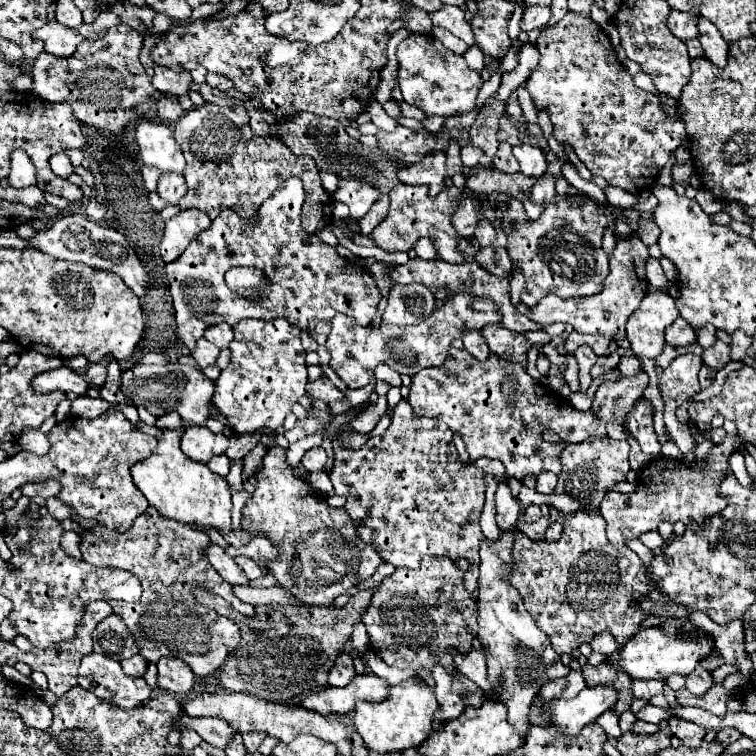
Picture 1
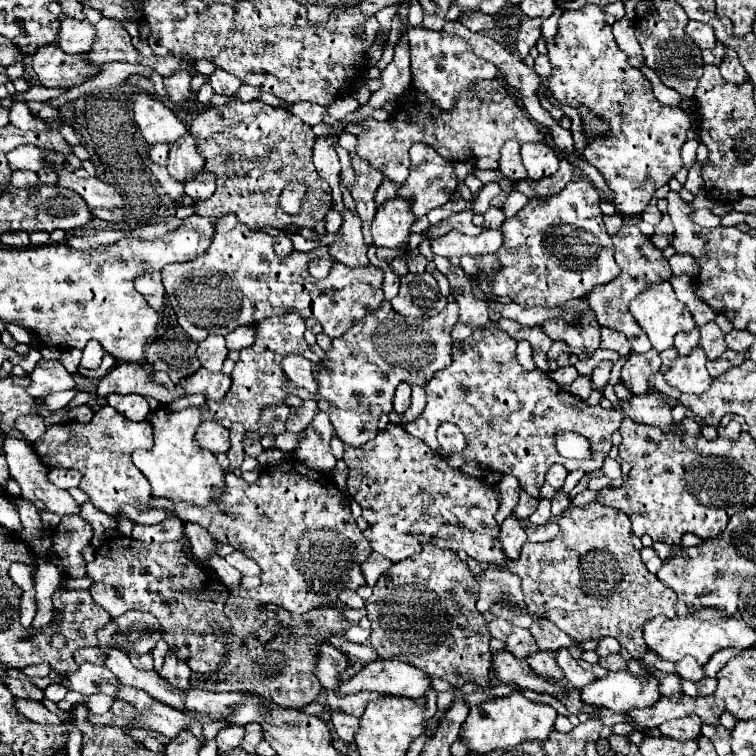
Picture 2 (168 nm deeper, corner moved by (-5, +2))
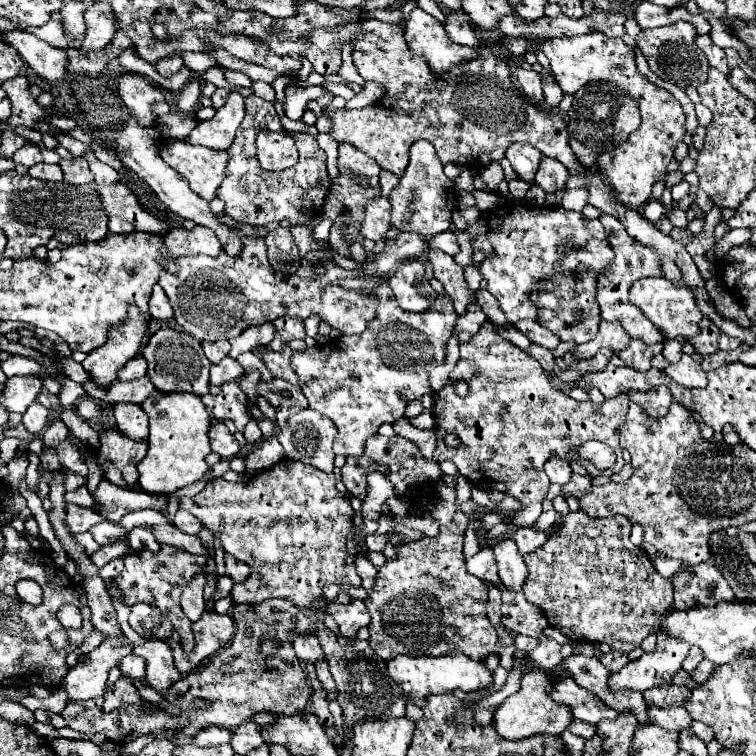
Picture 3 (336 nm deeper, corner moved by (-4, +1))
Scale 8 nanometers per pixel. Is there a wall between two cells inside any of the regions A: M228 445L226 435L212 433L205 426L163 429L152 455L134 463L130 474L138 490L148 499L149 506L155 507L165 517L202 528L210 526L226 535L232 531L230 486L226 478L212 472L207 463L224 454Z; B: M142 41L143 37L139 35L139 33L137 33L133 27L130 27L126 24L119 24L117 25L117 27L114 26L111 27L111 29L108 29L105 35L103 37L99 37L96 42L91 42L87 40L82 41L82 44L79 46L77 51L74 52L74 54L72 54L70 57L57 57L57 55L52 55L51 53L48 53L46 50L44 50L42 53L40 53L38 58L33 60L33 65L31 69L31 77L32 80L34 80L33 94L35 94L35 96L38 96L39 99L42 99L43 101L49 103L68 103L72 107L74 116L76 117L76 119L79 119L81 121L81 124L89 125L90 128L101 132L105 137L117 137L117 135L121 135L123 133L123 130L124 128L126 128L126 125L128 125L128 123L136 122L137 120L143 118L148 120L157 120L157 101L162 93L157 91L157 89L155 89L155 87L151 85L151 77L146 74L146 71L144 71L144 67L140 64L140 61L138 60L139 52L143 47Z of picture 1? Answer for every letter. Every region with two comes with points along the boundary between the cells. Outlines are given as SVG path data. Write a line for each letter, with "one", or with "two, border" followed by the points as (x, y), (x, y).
A: two, border (183, 430), (180, 438), (181, 449), (193, 460), (206, 464)
B: one

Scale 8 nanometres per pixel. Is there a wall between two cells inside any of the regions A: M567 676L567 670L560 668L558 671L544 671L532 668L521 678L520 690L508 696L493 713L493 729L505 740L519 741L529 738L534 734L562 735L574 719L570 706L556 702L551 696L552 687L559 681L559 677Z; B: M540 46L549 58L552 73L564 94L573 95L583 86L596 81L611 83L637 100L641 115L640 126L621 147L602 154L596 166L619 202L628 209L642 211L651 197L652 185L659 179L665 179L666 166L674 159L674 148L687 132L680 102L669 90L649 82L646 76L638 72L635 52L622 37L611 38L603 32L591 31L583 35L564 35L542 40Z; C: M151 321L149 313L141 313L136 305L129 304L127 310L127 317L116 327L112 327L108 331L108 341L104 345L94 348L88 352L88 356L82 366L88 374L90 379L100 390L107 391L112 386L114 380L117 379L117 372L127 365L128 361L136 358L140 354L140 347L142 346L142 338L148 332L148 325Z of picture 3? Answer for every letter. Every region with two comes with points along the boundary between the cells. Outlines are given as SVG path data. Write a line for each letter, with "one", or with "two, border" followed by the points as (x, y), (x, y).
A: one
B: one
C: one

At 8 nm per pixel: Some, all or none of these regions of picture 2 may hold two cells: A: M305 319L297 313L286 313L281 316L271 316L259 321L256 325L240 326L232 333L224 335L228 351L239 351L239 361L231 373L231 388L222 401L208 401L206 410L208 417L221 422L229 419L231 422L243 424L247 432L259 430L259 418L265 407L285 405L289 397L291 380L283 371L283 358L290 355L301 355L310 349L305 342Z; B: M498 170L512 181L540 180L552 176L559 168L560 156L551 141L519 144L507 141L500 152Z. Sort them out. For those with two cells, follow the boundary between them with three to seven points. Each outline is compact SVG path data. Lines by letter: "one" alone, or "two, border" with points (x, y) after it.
A: two, border (252, 326), (255, 331), (255, 339), (247, 347), (239, 351)
B: two, border (521, 144), (519, 149), (520, 158), (528, 177)

